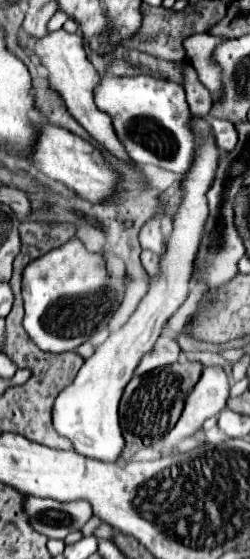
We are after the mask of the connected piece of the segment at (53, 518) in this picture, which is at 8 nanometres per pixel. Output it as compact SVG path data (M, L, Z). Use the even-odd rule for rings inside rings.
M26 497L24 511L30 515L30 525L50 537L64 539L72 531L80 531L94 515L88 501L56 501L42 497Z

